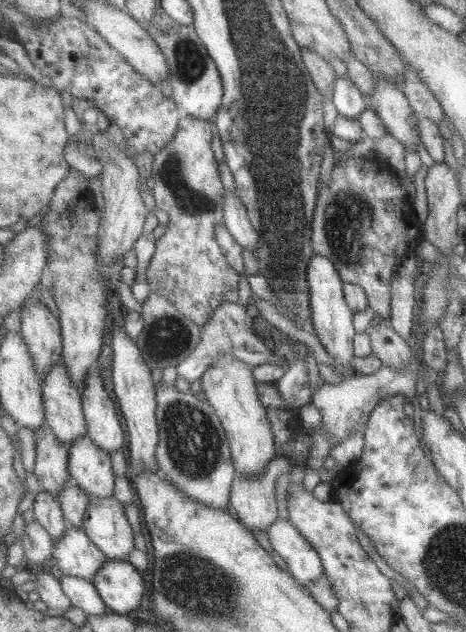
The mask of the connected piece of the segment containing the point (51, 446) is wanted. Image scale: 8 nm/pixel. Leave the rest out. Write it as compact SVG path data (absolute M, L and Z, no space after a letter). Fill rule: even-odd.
M44 424L35 432L37 465L35 475L44 490L59 496L65 484L72 480L69 468L70 446Z

